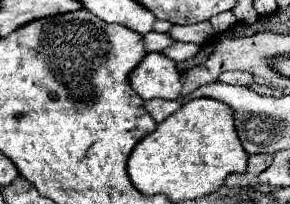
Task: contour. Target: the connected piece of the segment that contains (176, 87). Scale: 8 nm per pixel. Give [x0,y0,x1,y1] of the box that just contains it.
[131,52,181,100]

